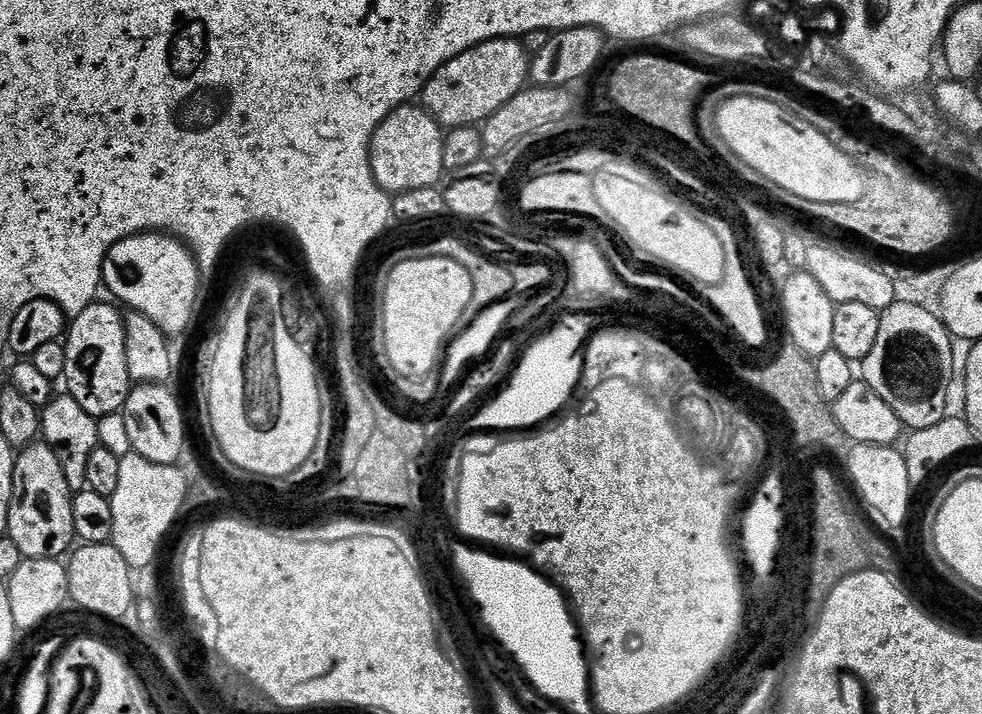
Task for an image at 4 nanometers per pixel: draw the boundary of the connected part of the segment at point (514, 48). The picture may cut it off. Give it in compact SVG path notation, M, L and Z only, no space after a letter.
M501 38L482 42L446 62L424 86L423 107L445 129L467 124L483 125L510 98L524 91L530 80L530 54L516 38Z

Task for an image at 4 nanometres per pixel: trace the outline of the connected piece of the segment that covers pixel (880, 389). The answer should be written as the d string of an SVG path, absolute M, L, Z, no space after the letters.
M897 300L881 311L878 338L870 354L866 354L862 361L862 380L870 386L870 390L874 390L874 394L878 394L878 398L882 398L882 402L886 402L886 406L890 406L890 410L894 410L894 414L898 414L905 429L912 432L926 430L926 426L938 426L938 422L945 419L946 388L950 384L953 369L952 341L953 337L939 315L922 306Z

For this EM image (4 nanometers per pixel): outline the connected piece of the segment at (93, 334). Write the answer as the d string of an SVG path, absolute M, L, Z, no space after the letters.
M93 302L82 314L71 317L63 341L66 366L62 377L62 384L68 387L65 388L67 395L72 396L86 414L97 418L119 413L134 384L126 370L124 316L115 303L100 303Z

